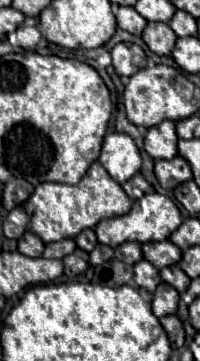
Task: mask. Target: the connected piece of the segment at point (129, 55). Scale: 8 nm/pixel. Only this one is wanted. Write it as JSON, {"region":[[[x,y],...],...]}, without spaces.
{"region":[[[117,43],[111,51],[111,57],[113,57],[113,67],[115,67],[115,73],[119,77],[131,77],[133,73],[137,73],[137,67],[133,65],[133,49],[131,49],[131,43]]]}

